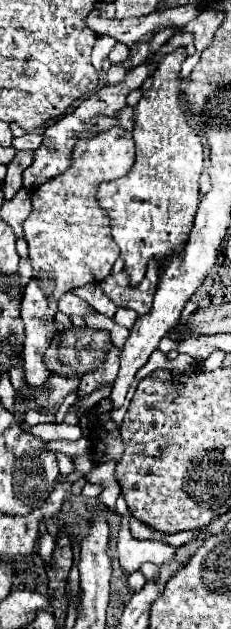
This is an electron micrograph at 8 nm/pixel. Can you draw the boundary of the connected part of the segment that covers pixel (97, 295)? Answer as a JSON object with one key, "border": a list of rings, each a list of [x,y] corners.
{"border":[[[83,285],[83,287],[77,287],[73,289],[73,293],[81,299],[85,299],[91,307],[95,307],[99,313],[103,313],[105,317],[115,317],[117,313],[117,305],[101,291],[99,285]]]}

